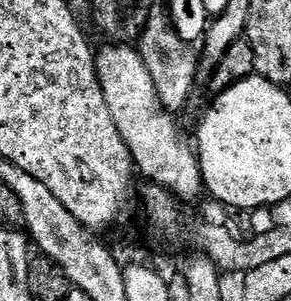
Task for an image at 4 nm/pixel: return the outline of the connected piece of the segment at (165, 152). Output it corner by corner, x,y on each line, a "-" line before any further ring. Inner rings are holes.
106,44
102,51
97,51
94,67
104,100
108,100
108,112
112,112
120,136
124,144
128,144
135,171
141,177
143,174
149,183
163,186
183,203
197,203
204,194
197,153
191,143
189,146
182,139
182,130
174,119
177,117
164,105
163,95
156,92
152,76
137,49
130,44

